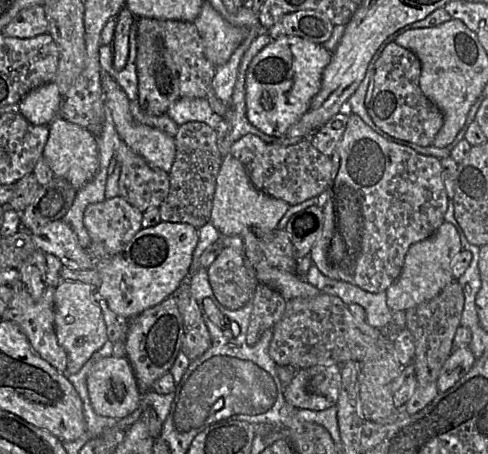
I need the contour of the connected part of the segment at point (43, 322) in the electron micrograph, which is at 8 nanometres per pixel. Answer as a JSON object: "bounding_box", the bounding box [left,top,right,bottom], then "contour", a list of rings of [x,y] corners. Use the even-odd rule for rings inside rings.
{"bounding_box":[1,280,68,375],"contour":[[[20,280],[13,282],[10,287],[12,289],[12,298],[1,319],[17,324],[26,335],[33,349],[59,372],[66,375],[68,356],[59,344],[55,331],[55,287],[47,287],[38,300],[32,298],[25,284]]]}

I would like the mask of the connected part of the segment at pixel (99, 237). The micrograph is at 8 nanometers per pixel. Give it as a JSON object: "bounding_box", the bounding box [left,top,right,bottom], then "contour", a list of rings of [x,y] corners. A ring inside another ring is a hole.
{"bounding_box":[84,196,143,255],"contour":[[[121,196],[105,199],[86,208],[84,224],[91,240],[101,244],[110,255],[120,252],[142,229],[143,212],[128,203]]]}

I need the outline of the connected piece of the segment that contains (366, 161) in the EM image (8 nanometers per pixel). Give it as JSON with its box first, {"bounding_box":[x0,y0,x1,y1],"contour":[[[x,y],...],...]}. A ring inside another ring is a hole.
{"bounding_box":[308,113,448,293],"contour":[[[353,113],[348,115],[346,129],[331,155],[331,159],[333,163],[332,174],[326,189],[326,203],[322,208],[323,227],[308,256],[319,271],[331,279],[356,285],[371,293],[385,291],[400,275],[405,255],[410,246],[430,237],[445,222],[444,217],[448,209],[448,196],[443,182],[440,160],[433,156],[419,154],[409,147],[387,141],[373,131],[358,115]]]}

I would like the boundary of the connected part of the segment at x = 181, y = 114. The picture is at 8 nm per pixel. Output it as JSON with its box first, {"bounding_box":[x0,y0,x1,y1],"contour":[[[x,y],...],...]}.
{"bounding_box":[166,98,224,130],"contour":[[[181,98],[166,112],[179,126],[187,122],[203,122],[216,130],[224,117],[214,112],[207,98]]]}

